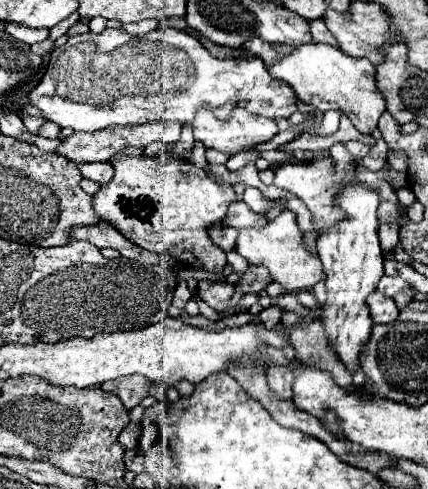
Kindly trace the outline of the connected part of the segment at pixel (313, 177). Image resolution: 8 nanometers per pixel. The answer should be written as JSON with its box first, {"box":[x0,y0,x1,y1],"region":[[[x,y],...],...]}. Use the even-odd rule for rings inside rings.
{"box":[275,156,343,230],"region":[[[331,156],[321,158],[321,160],[311,160],[311,162],[285,162],[275,168],[275,186],[291,192],[299,200],[303,200],[313,214],[313,222],[317,228],[327,230],[327,226],[333,226],[335,220],[343,220],[343,212],[335,206],[335,184],[333,184],[333,174],[335,174],[335,160]]]}

